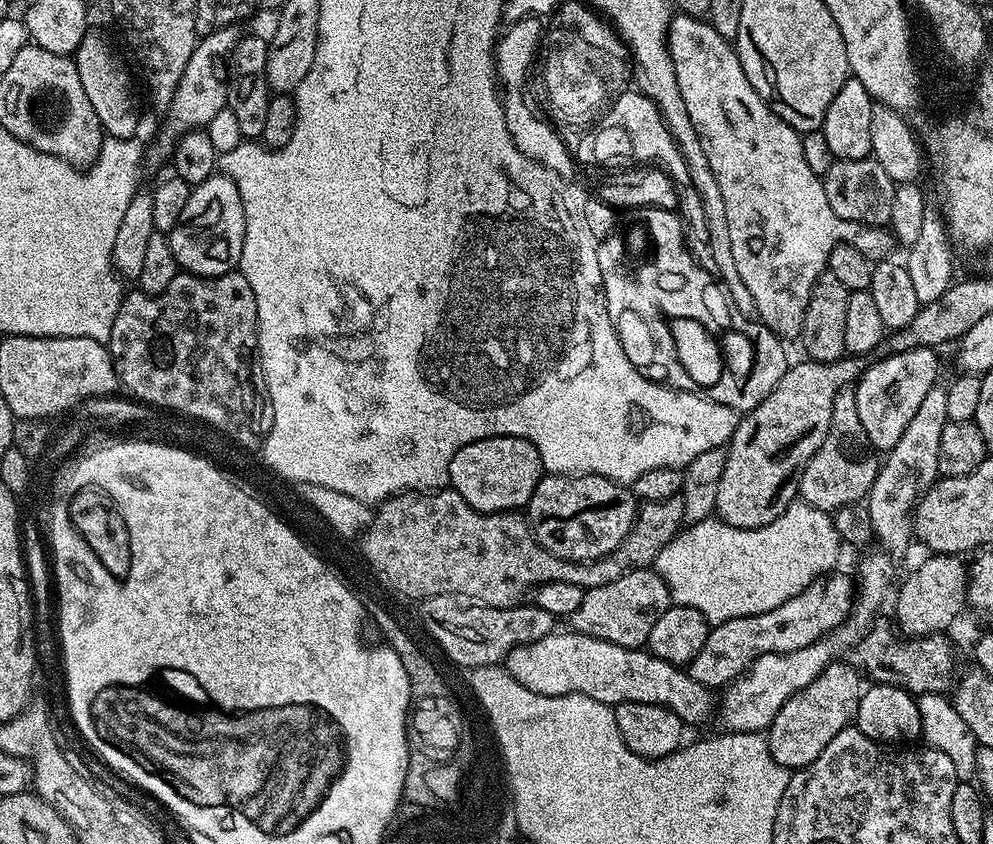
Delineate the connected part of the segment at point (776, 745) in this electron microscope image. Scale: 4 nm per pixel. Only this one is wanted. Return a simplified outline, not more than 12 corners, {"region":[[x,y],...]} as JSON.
{"region":[[834,662],[766,730],[774,762],[808,767],[856,719],[862,677]]}

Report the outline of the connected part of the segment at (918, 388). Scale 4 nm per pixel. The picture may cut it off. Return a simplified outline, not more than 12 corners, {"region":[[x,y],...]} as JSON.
{"region":[[891,353],[854,386],[868,444],[887,452],[937,385],[939,353]]}

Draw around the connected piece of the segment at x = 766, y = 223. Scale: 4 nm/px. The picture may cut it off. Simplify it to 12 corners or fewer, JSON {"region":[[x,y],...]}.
{"region":[[673,15],[686,114],[756,316],[799,337],[840,233],[801,133],[707,19]]}

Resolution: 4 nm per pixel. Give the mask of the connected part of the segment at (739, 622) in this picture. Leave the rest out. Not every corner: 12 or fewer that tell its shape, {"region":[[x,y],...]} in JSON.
{"region":[[854,580],[721,620],[686,671],[713,690],[762,654],[802,650],[851,612]]}

